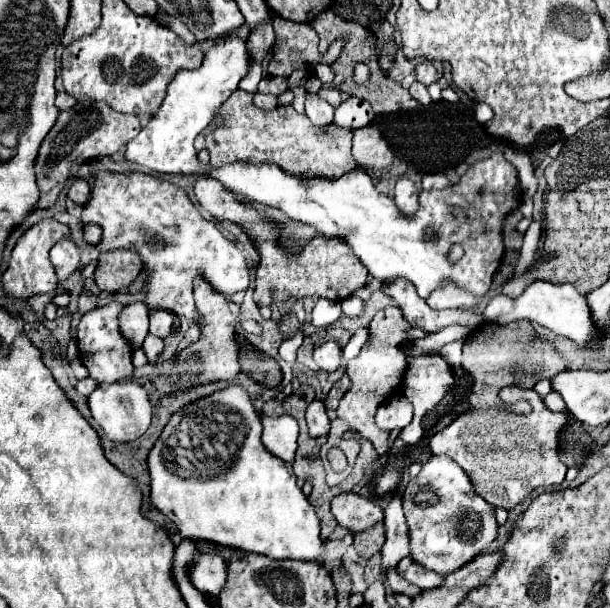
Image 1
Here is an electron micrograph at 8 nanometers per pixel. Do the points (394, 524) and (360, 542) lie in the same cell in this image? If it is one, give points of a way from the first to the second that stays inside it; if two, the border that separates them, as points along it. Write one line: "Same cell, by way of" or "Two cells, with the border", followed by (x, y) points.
Two cells, with the border (380, 553), (381, 549), (383, 548), (383, 545), (385, 544), (386, 539), (384, 522)

